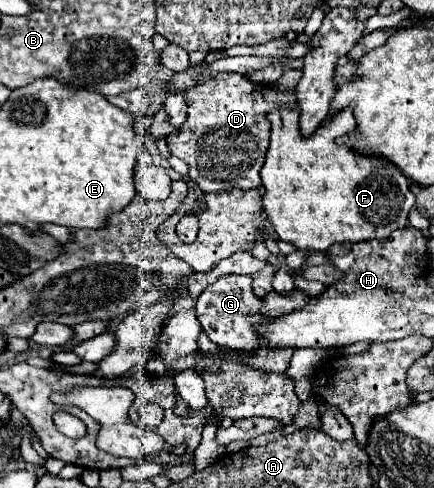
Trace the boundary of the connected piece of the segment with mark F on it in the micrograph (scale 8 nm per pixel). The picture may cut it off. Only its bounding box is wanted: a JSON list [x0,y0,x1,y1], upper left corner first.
[261,108,415,252]

